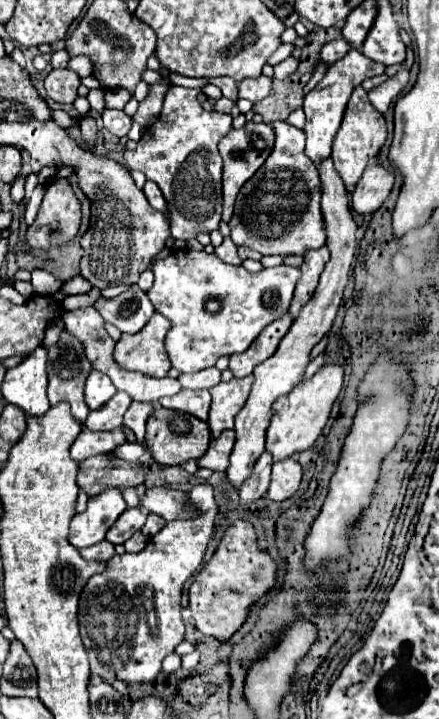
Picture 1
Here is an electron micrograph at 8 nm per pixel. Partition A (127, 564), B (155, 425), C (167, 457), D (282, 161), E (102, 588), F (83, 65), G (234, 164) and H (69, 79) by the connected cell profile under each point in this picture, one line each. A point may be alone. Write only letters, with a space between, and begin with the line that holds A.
A E
B C
D
F
G
H

